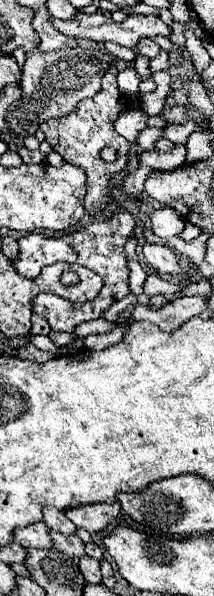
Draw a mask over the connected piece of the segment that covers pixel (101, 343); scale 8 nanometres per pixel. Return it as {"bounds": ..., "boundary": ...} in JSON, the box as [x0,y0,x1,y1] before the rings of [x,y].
{"bounds":[83,326,128,351],"boundary":[[[116,326],[108,334],[92,334],[83,339],[84,347],[92,351],[100,351],[106,349],[114,343],[121,341],[124,331],[128,326]]]}

